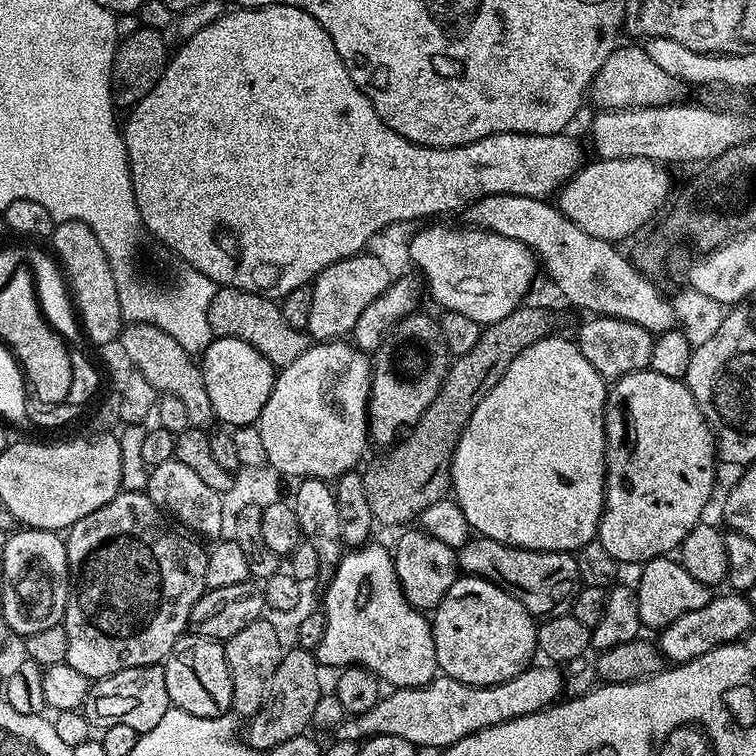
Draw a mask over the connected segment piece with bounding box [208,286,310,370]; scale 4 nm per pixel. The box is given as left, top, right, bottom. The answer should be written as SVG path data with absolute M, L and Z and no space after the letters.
M217 287L214 302L210 302L208 321L213 337L238 338L254 346L254 350L258 350L258 354L267 358L277 370L290 366L290 362L294 362L294 358L301 356L310 346L309 337L304 332L294 330L294 326L290 326L286 323L286 318L282 318L279 303L258 292Z

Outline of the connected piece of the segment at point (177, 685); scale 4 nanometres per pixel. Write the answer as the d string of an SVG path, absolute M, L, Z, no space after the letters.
M185 634L174 642L170 654L163 660L166 674L166 694L171 707L181 708L198 718L218 718L232 712L230 666L226 666L223 643L205 636Z

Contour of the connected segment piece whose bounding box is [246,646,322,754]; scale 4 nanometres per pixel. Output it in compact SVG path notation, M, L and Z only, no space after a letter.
M292 646L285 651L278 670L274 670L270 678L262 706L247 721L246 743L251 748L264 754L269 748L278 746L278 742L287 742L289 738L298 738L309 731L314 706L322 694L320 672L321 665L316 663L316 657L309 649Z

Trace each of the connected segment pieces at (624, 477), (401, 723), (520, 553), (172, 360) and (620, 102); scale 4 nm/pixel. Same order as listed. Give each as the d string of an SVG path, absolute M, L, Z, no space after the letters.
M651 370L643 372L631 372L615 381L608 388L608 401L604 403L604 459L606 471L604 473L604 509L600 515L600 530L598 539L607 553L612 555L620 564L644 564L653 560L655 556L668 556L675 553L686 534L694 530L696 524L701 523L704 507L712 496L712 487L716 484L716 441L712 435L712 429L708 427L698 402L694 402L694 394L690 394L687 384L683 379L675 380L666 378L666 374L658 374Z
M551 663L538 664L494 686L470 686L440 674L426 686L389 691L389 696L388 693L381 695L380 701L370 706L370 710L357 716L345 715L344 721L334 730L335 739L363 742L371 736L393 736L406 738L406 742L415 744L417 749L449 748L478 730L505 724L557 703L562 696L565 673Z
M481 536L471 537L457 551L457 567L465 575L482 577L506 590L506 594L513 596L534 618L569 615L574 598L582 587L578 562L573 553L515 548Z
M129 323L121 331L119 340L139 376L146 378L146 382L150 382L150 386L155 388L157 393L178 398L178 402L186 406L191 427L211 429L214 417L210 406L210 394L206 394L206 382L201 365L197 361L195 364L192 361L195 359L186 350L182 350L182 346L178 346L178 342L170 338L170 334L149 324Z
M643 46L636 48L616 47L602 62L602 70L594 78L590 89L590 100L600 110L614 108L645 108L646 106L664 107L667 104L675 104L681 99L681 85L678 81L666 74L665 70L650 58Z

